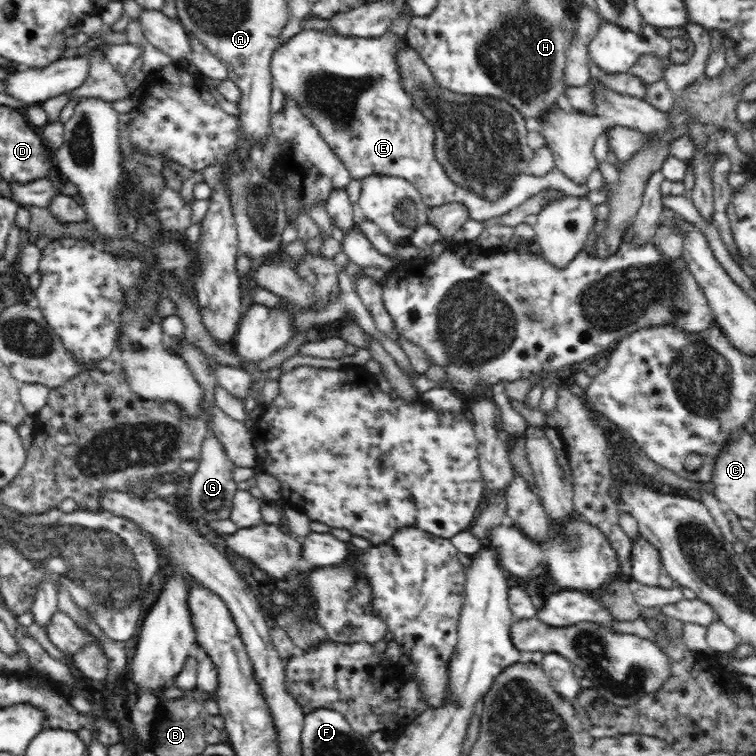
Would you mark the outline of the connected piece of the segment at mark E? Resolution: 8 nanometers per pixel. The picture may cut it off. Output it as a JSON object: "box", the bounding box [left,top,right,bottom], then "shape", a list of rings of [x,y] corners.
{"box":[271,29,611,221],"shape":[[[301,29],[285,40],[272,55],[271,75],[274,85],[284,94],[294,97],[302,115],[314,123],[324,141],[345,165],[351,178],[396,176],[418,188],[425,206],[463,204],[470,219],[488,221],[507,214],[522,202],[546,190],[560,191],[574,197],[586,197],[590,192],[611,189],[598,168],[586,184],[575,184],[554,168],[545,176],[521,175],[496,201],[486,199],[452,183],[448,172],[436,159],[435,128],[413,104],[402,88],[395,54],[406,45],[406,38],[386,30],[382,36],[356,38],[327,34],[314,29]]]}

